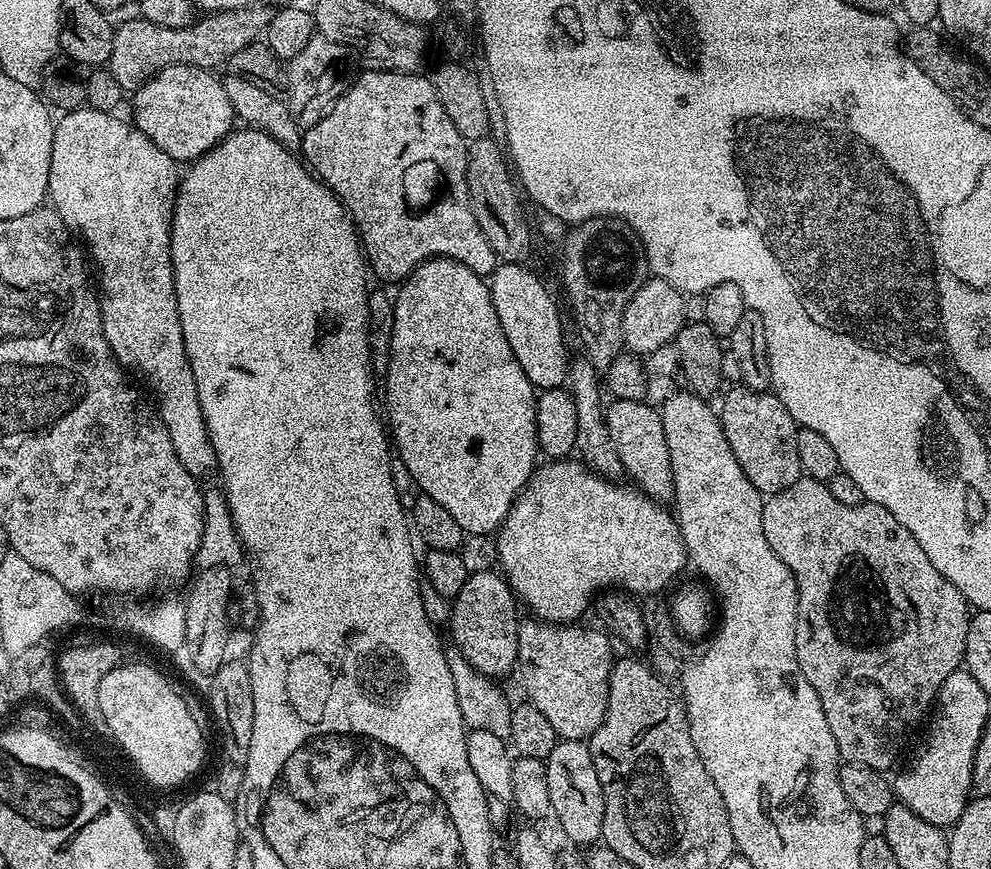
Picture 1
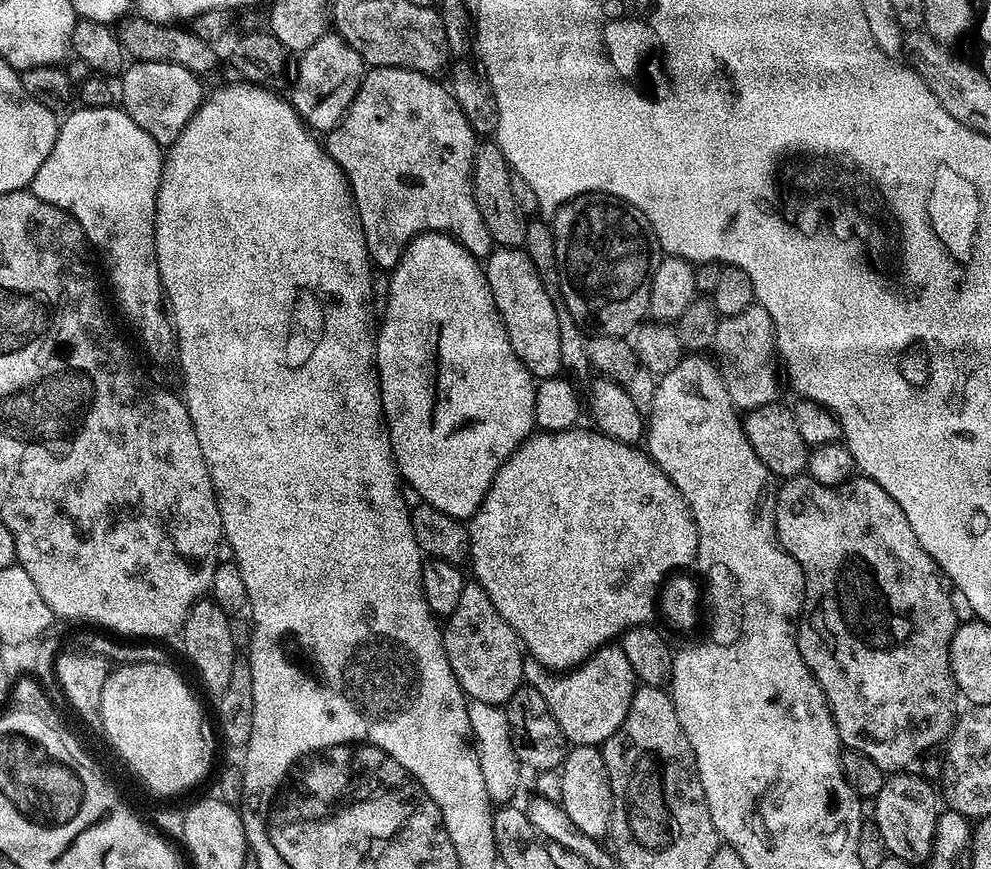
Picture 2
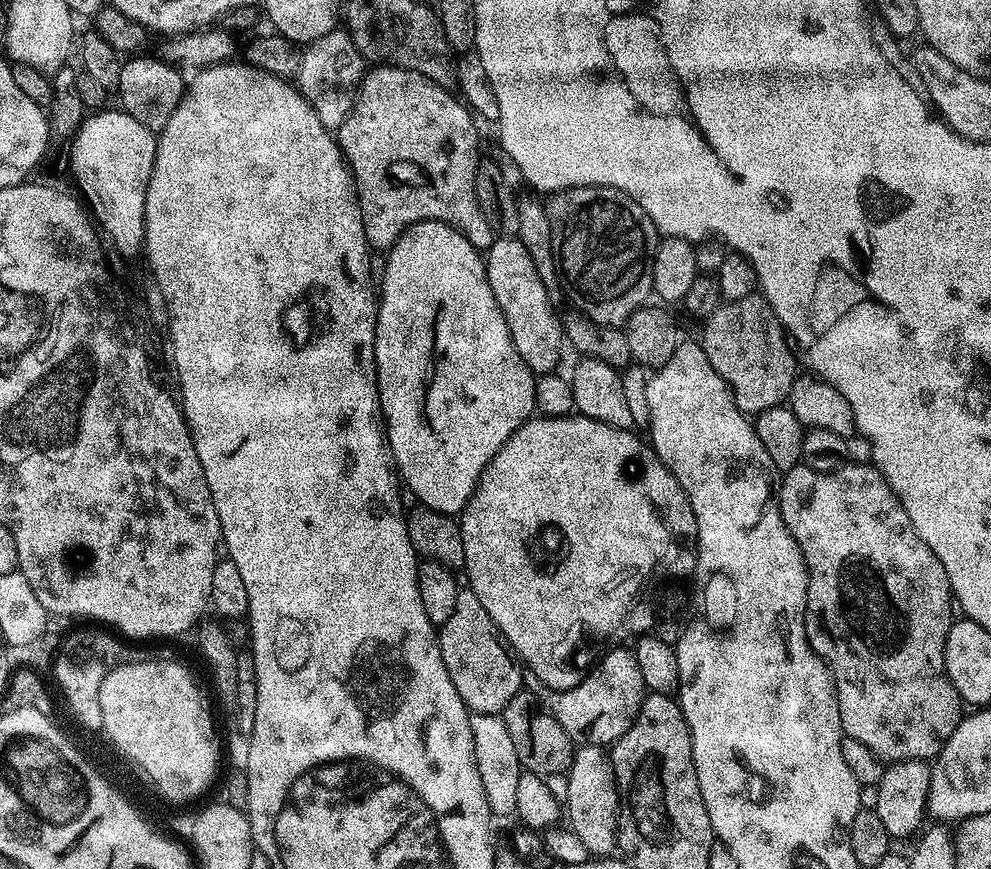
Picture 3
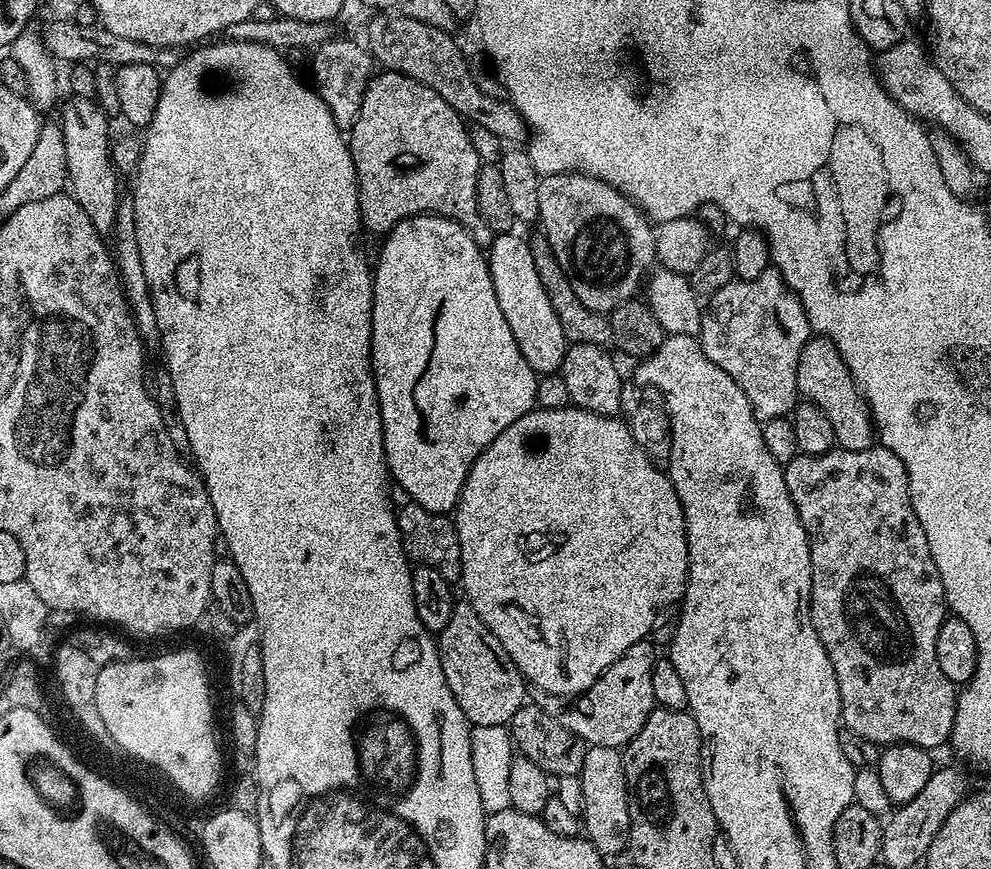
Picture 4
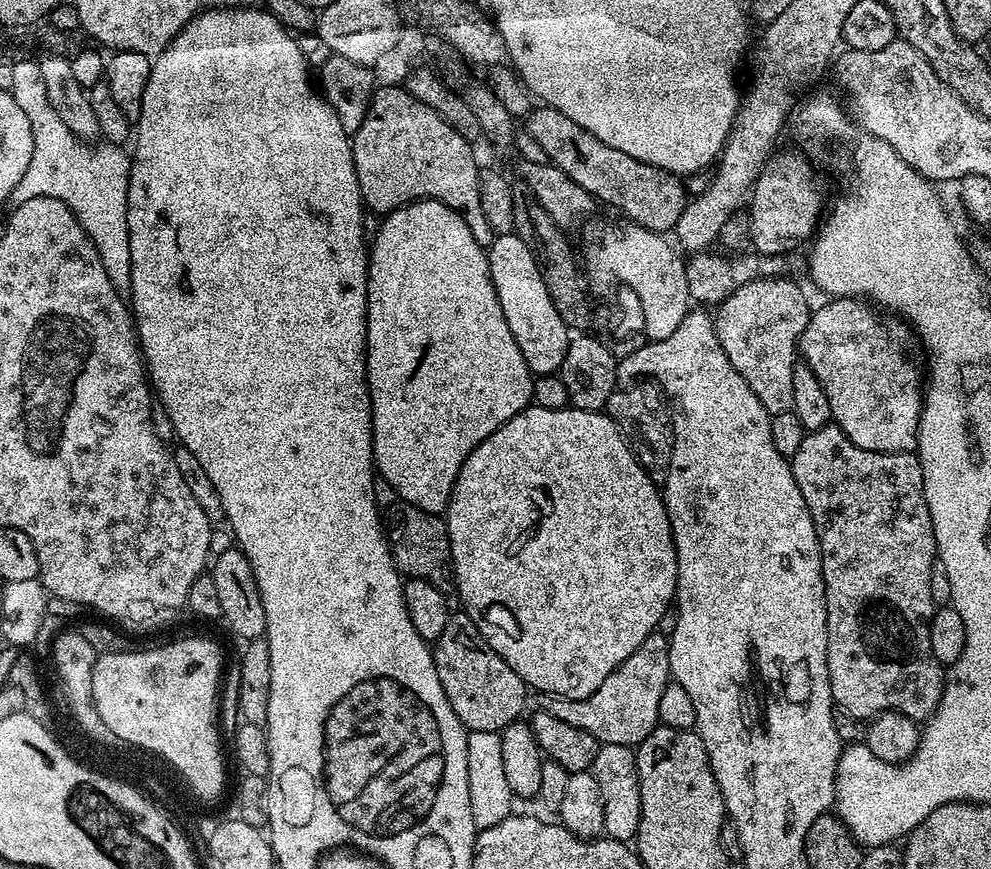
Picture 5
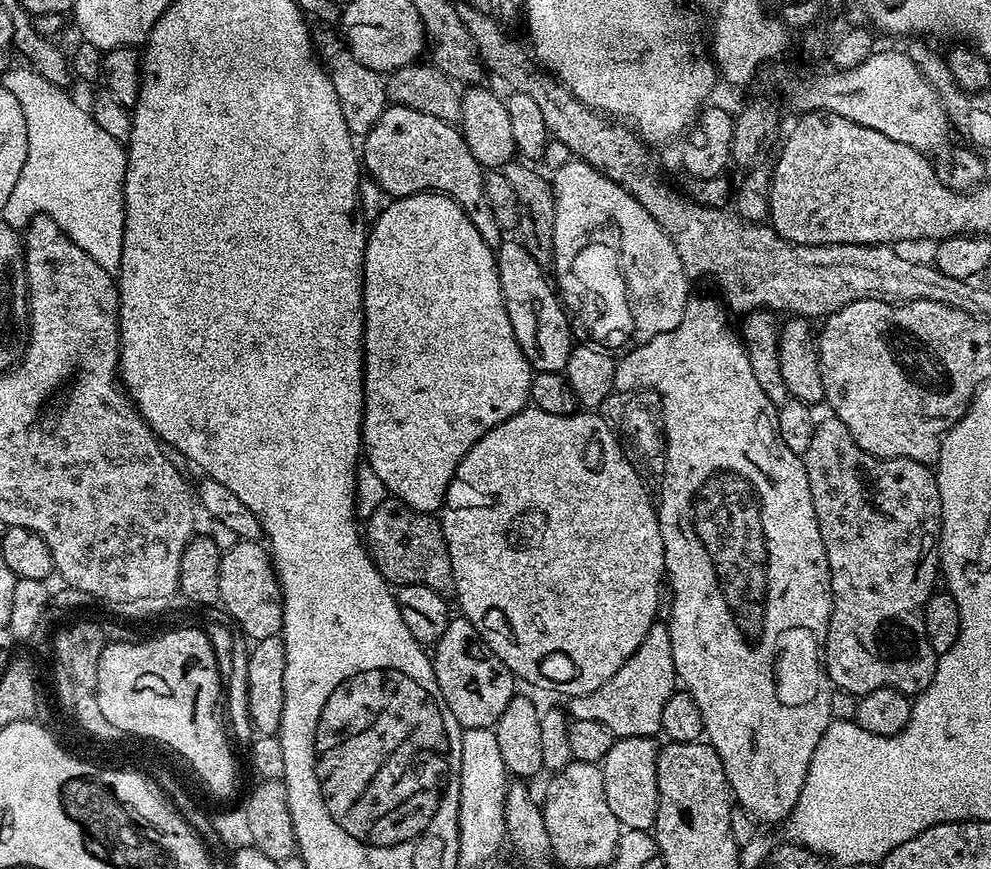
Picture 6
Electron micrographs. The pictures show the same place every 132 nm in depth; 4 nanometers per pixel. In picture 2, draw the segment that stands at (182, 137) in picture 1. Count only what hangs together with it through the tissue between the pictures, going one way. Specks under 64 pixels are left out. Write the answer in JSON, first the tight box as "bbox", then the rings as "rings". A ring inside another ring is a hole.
{"bbox":[118,60,206,146],"rings":[[[138,60],[129,63],[120,78],[118,100],[124,113],[134,118],[134,122],[138,122],[138,126],[142,126],[142,130],[146,130],[146,134],[150,134],[150,138],[162,146],[175,144],[206,99],[206,91],[200,85],[203,84],[201,77],[170,62]]]}

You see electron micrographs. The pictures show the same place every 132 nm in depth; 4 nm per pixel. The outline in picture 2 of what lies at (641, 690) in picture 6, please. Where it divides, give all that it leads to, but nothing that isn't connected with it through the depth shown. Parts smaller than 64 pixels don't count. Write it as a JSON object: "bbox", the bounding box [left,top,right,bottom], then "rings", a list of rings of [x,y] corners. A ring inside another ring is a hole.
{"bbox":[524,642,638,746],"rings":[[[616,642],[605,644],[575,668],[561,671],[559,674],[534,659],[525,659],[524,679],[527,687],[538,690],[538,694],[546,698],[550,714],[554,714],[562,734],[572,746],[605,744],[610,734],[614,734],[614,730],[622,726],[630,710],[632,695],[638,687],[630,661]]]}

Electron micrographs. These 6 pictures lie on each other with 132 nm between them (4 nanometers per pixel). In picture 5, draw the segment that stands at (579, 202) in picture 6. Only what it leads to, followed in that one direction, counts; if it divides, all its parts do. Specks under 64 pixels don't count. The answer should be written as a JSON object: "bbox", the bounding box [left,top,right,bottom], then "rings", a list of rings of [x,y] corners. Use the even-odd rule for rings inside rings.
{"bbox":[611,222,692,339],"rings":[[[631,222],[625,225],[624,229],[616,230],[611,238],[611,245],[614,247],[612,253],[615,253],[612,260],[613,271],[624,272],[624,276],[632,276],[632,288],[640,292],[640,300],[644,300],[644,304],[660,304],[660,300],[664,300],[664,312],[648,312],[647,339],[670,338],[670,334],[678,330],[678,324],[690,310],[692,302],[686,282],[685,261],[671,243],[668,245],[664,241],[667,239],[661,233],[651,232],[649,228],[640,228]]]}

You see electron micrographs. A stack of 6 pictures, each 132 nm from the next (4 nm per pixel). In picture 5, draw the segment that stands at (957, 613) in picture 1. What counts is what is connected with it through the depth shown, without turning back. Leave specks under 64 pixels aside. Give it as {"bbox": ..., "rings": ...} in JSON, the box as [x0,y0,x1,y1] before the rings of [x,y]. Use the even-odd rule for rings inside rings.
{"bbox":[790,422,945,722],"rings":[[[830,422],[821,428],[805,431],[802,438],[802,446],[798,446],[796,453],[790,458],[790,463],[792,465],[792,473],[794,474],[794,482],[798,482],[798,490],[802,490],[802,498],[806,498],[806,506],[810,510],[810,518],[814,518],[814,526],[818,534],[818,546],[820,547],[820,557],[822,558],[822,574],[824,575],[824,605],[828,615],[828,673],[830,674],[833,705],[836,708],[846,710],[846,714],[850,714],[854,719],[861,722],[871,721],[873,716],[880,716],[884,712],[901,712],[906,714],[911,720],[917,722],[927,721],[929,716],[936,713],[936,708],[940,705],[945,677],[942,675],[942,665],[938,662],[938,658],[934,658],[934,650],[930,650],[930,622],[932,621],[932,613],[934,611],[934,603],[932,604],[932,567],[934,569],[937,567],[938,557],[936,555],[934,526],[930,518],[930,506],[926,502],[926,494],[924,493],[924,479],[922,478],[922,466],[920,465],[919,455],[912,452],[867,452],[858,446],[854,446],[854,442],[850,442],[850,438],[846,438],[846,434],[842,434],[840,427]]]}

